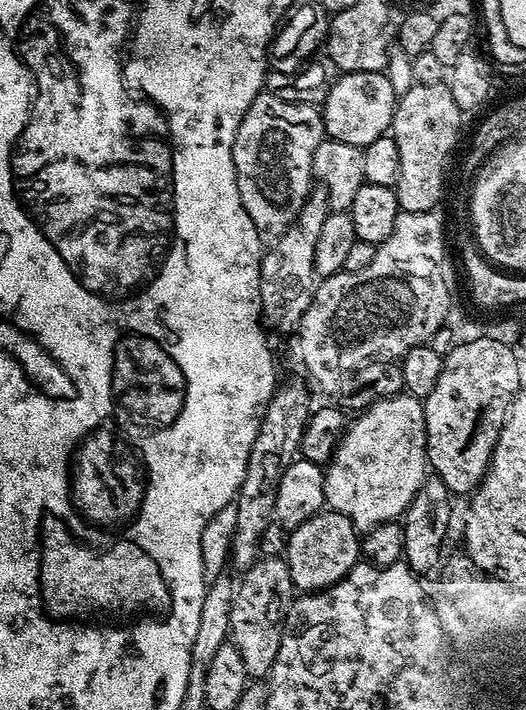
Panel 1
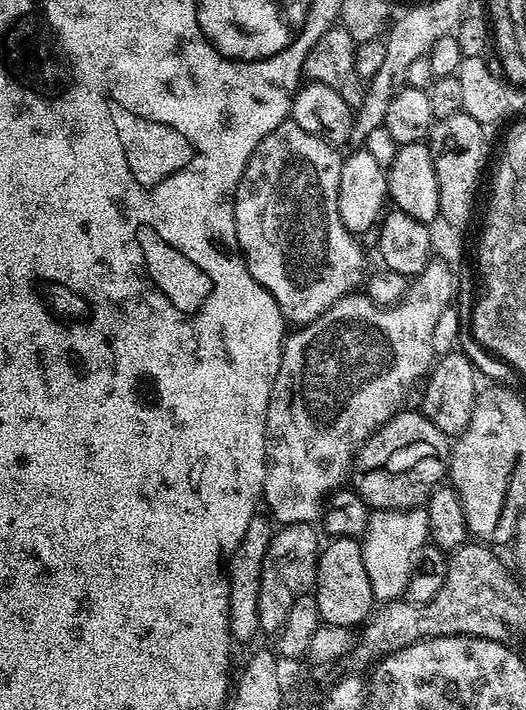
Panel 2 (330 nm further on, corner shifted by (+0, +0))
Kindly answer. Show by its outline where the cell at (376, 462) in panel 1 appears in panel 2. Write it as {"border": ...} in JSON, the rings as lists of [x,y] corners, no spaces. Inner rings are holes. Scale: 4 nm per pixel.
{"border":[[[417,506],[403,510],[386,508],[369,515],[360,549],[362,562],[366,562],[366,578],[370,578],[370,590],[377,601],[387,602],[403,597],[406,582],[410,582],[414,554],[422,550],[422,546],[429,543],[429,540],[427,507]]]}

